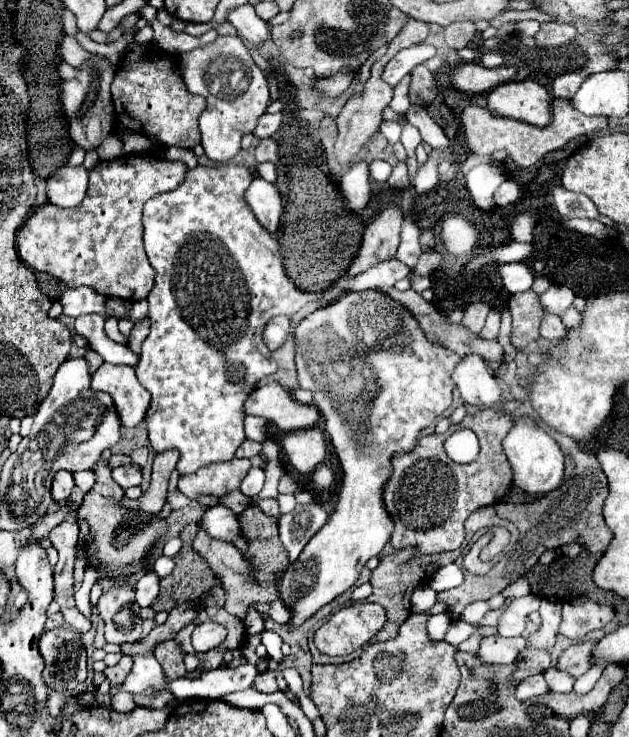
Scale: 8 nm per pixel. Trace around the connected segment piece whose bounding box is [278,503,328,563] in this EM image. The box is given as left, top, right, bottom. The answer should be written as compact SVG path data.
M318 503L296 505L296 509L292 513L280 517L280 521L278 521L280 541L286 547L290 563L296 561L302 547L326 523L326 519L328 519L328 513Z

